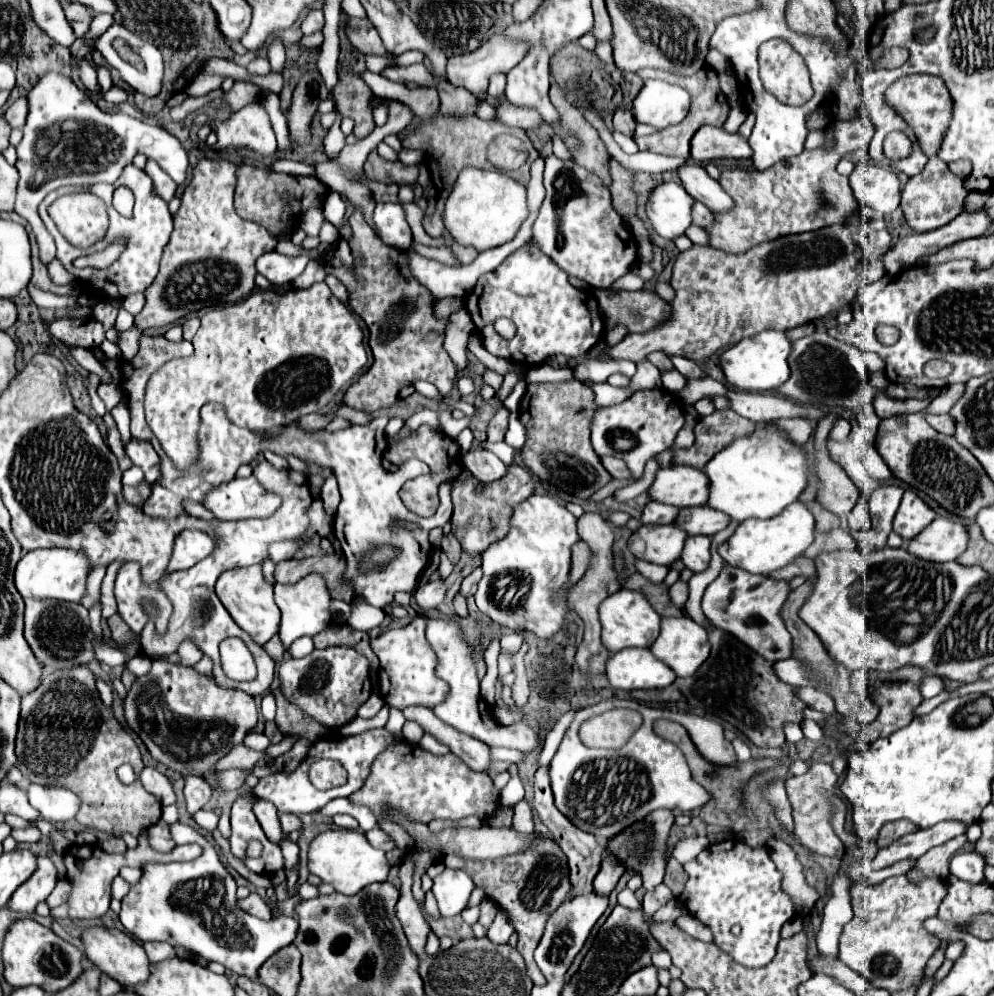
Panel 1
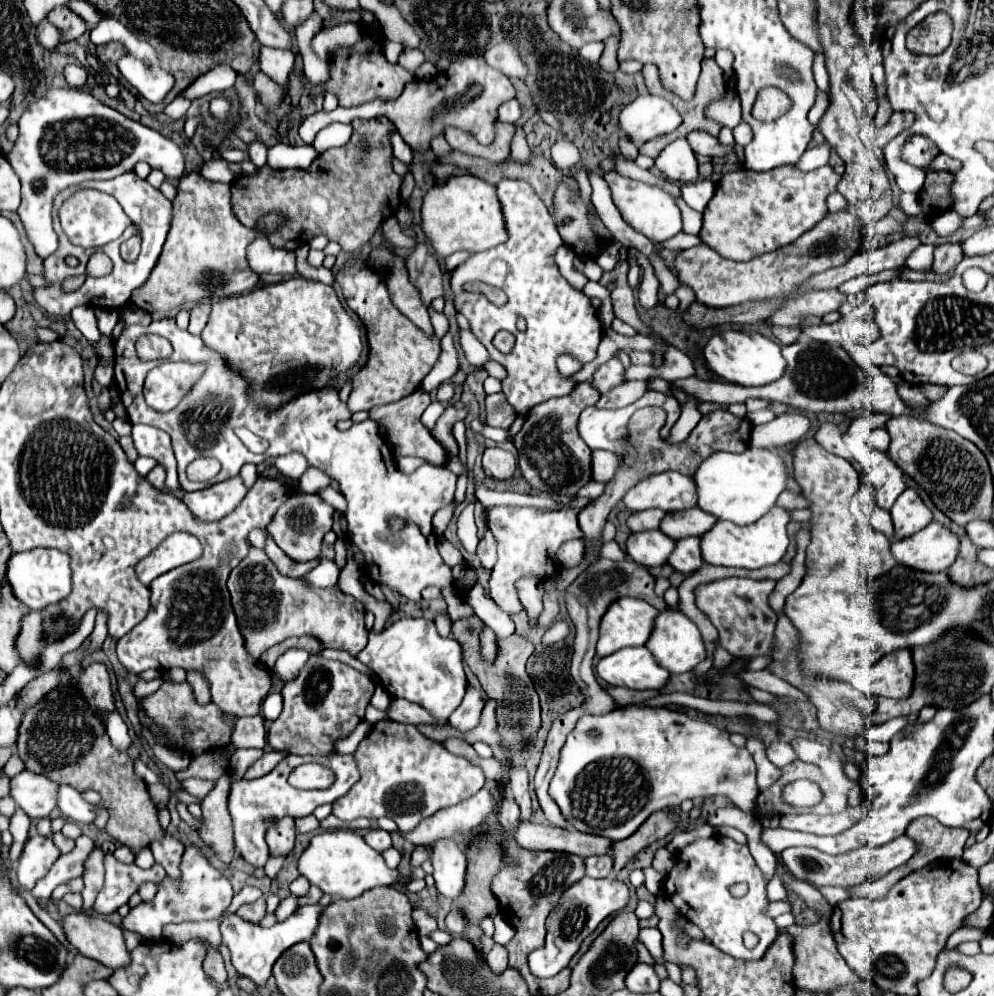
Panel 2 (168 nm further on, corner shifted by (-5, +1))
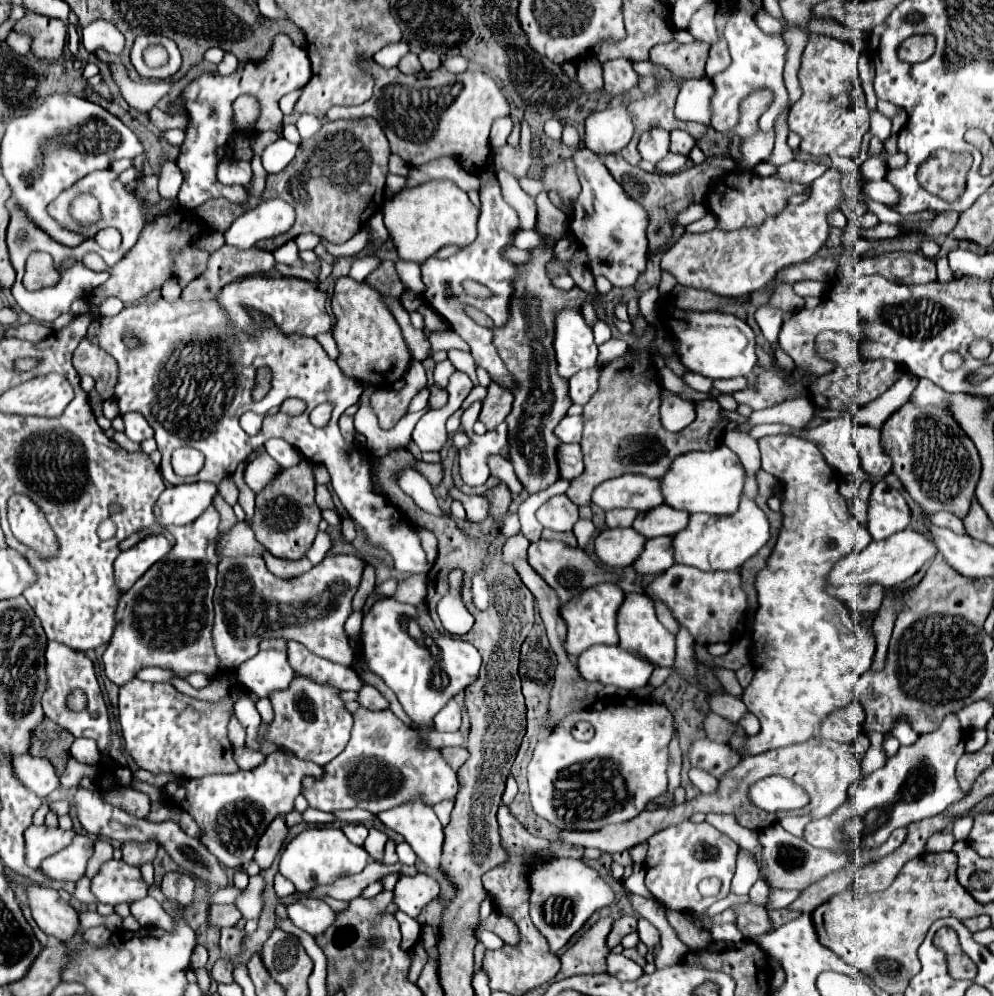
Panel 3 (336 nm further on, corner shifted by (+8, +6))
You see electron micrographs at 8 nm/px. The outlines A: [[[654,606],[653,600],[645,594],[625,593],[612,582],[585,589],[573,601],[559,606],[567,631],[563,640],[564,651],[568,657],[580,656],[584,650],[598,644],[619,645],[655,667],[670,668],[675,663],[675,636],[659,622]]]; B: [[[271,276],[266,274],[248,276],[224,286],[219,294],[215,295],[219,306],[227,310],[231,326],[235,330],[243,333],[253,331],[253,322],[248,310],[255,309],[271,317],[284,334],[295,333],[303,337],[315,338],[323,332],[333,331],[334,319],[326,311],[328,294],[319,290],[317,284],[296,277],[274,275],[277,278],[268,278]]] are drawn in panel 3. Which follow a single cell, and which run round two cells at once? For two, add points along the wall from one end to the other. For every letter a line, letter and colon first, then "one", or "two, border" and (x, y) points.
A: two, border (625, 593), (624, 599), (617, 608), (614, 620), (618, 644)
B: one

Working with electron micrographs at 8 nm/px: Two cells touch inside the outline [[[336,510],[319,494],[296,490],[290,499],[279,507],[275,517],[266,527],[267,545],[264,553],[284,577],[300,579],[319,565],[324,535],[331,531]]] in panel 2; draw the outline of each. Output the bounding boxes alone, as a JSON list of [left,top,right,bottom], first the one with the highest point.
[[265,490,335,561],[264,536,320,579]]

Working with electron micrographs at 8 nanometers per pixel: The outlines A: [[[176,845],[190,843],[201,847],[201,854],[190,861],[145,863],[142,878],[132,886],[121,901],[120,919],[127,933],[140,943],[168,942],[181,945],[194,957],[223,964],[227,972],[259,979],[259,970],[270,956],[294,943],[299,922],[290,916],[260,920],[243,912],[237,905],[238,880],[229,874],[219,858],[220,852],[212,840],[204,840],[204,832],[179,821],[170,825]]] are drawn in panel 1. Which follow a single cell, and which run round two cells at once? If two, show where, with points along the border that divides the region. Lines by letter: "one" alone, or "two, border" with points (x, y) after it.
A: one

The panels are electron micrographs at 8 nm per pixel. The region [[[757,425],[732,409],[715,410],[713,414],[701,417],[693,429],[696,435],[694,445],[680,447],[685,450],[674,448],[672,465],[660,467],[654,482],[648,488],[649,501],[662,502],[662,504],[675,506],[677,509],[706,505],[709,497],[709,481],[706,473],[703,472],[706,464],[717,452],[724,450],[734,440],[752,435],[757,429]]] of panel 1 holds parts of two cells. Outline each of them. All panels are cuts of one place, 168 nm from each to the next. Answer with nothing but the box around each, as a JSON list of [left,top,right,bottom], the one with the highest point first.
[[672,409,757,470],[648,466,709,509]]

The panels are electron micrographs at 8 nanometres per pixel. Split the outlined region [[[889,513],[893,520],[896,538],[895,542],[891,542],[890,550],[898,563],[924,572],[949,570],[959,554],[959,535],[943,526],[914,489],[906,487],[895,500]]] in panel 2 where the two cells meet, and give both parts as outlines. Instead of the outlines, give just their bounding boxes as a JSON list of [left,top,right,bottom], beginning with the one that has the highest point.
[[889,488,936,539],[890,518,960,572]]

